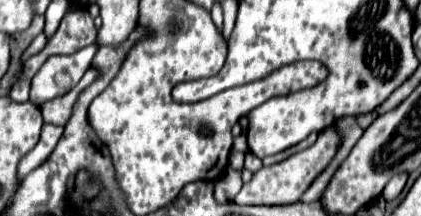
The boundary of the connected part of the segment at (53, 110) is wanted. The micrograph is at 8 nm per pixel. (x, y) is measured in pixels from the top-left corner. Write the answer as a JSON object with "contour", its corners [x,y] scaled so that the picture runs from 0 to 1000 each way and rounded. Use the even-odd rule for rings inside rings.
{"contour":[[[221,310],[221,319],[211,319],[211,338],[164,431],[154,431],[145,449],[131,449],[131,458],[121,458],[112,477],[102,477],[97,486],[102,551],[112,569],[131,569],[131,579],[150,579],[154,588],[164,569],[164,514],[173,514],[188,440],[221,384],[226,347],[230,347],[230,319]]]}

